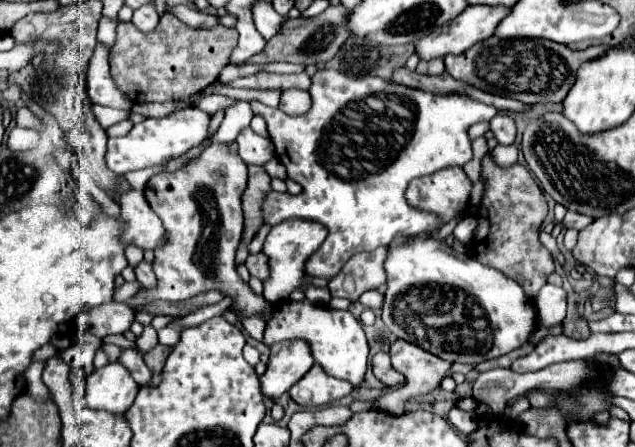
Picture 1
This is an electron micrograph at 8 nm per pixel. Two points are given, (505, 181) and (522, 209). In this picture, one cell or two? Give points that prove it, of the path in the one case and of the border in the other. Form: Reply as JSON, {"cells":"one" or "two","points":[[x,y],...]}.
{"cells":"one","points":[[500,196]]}

